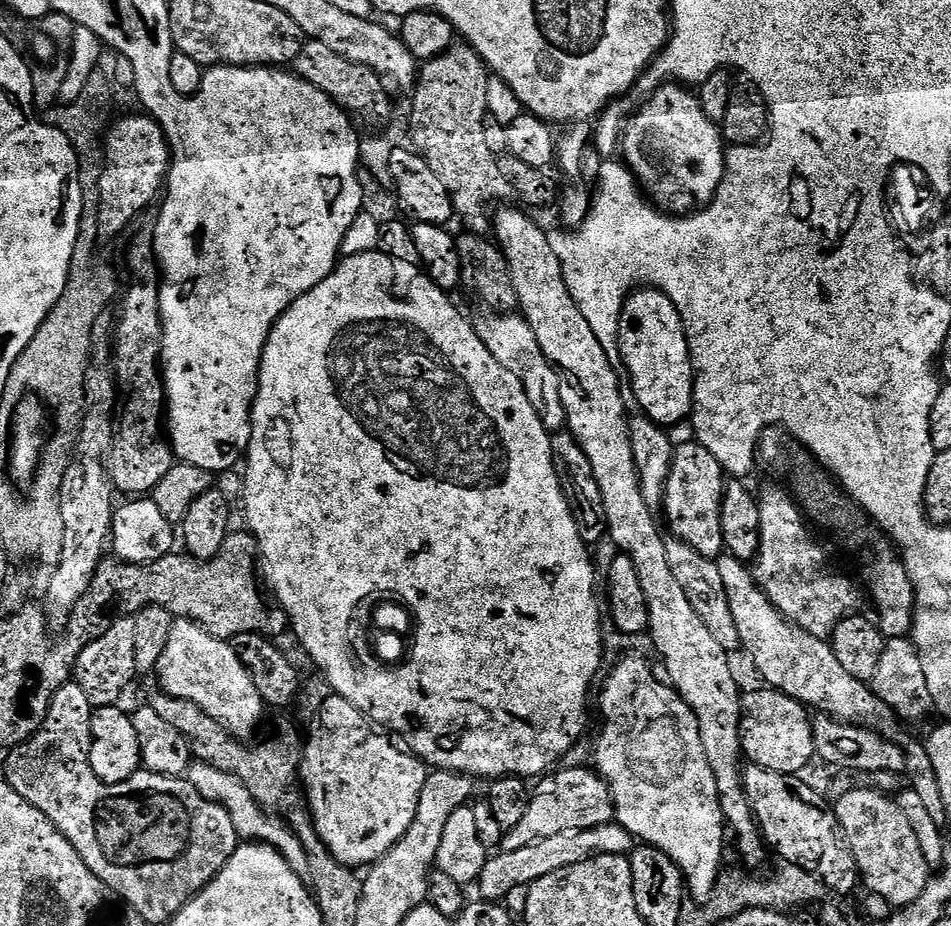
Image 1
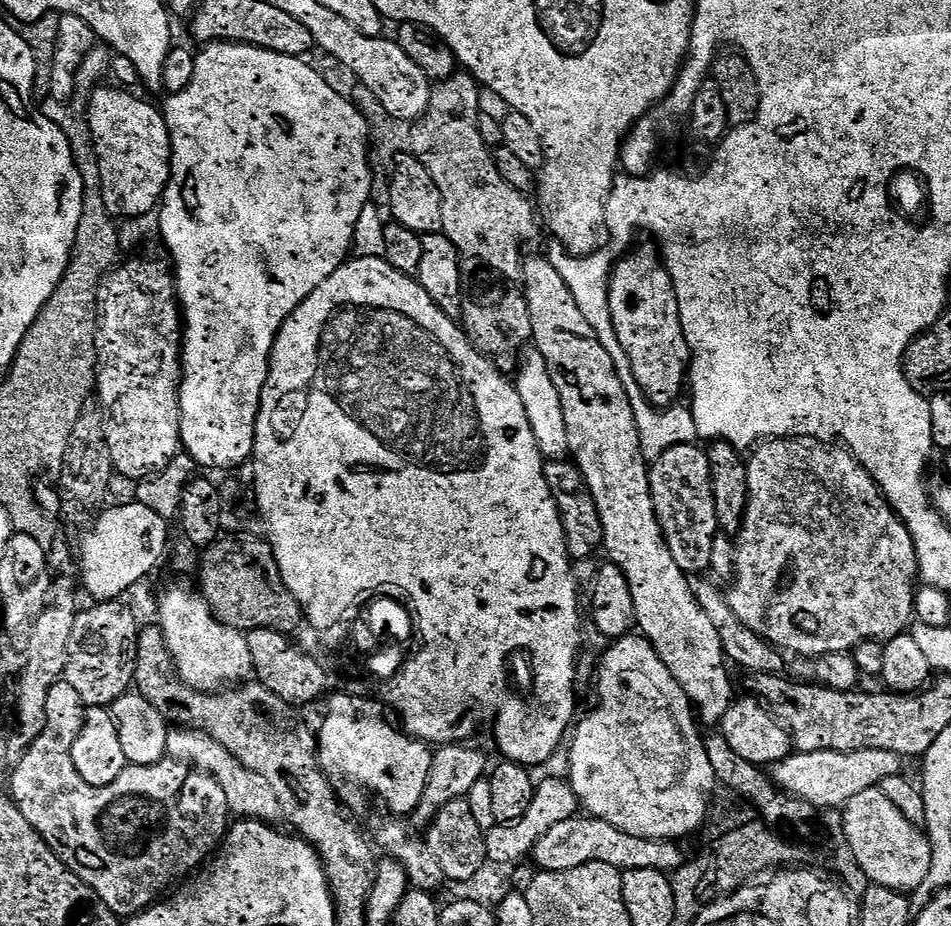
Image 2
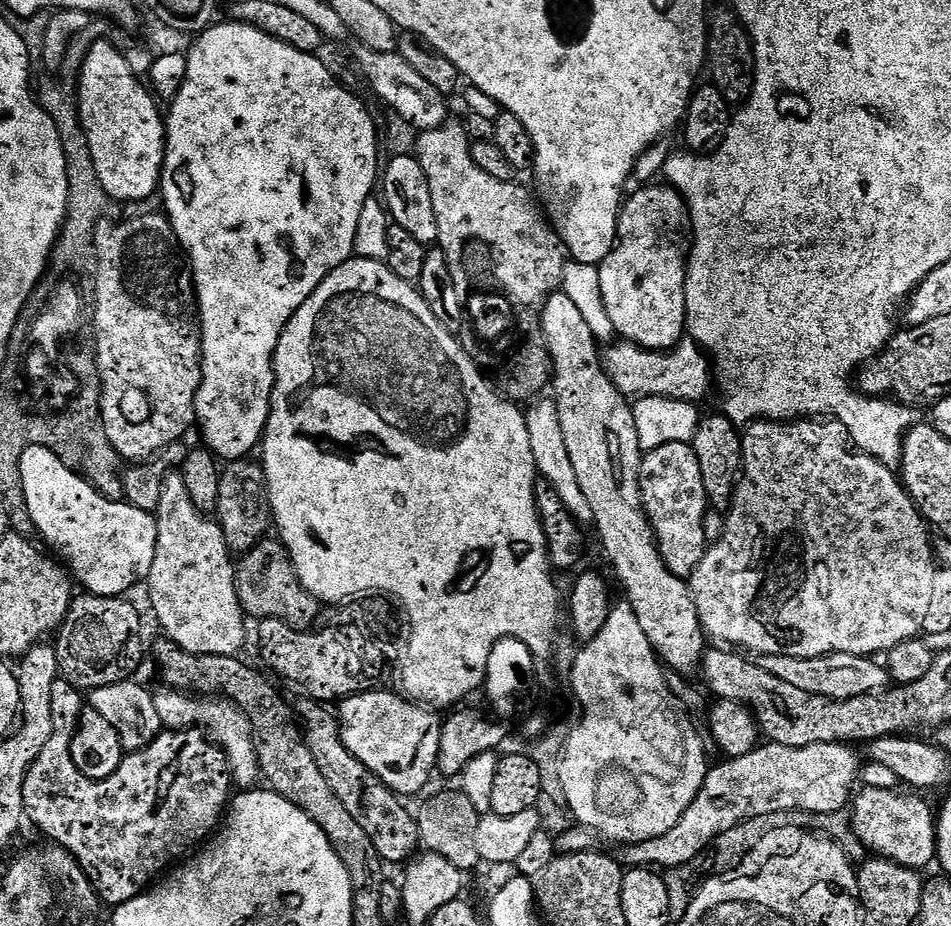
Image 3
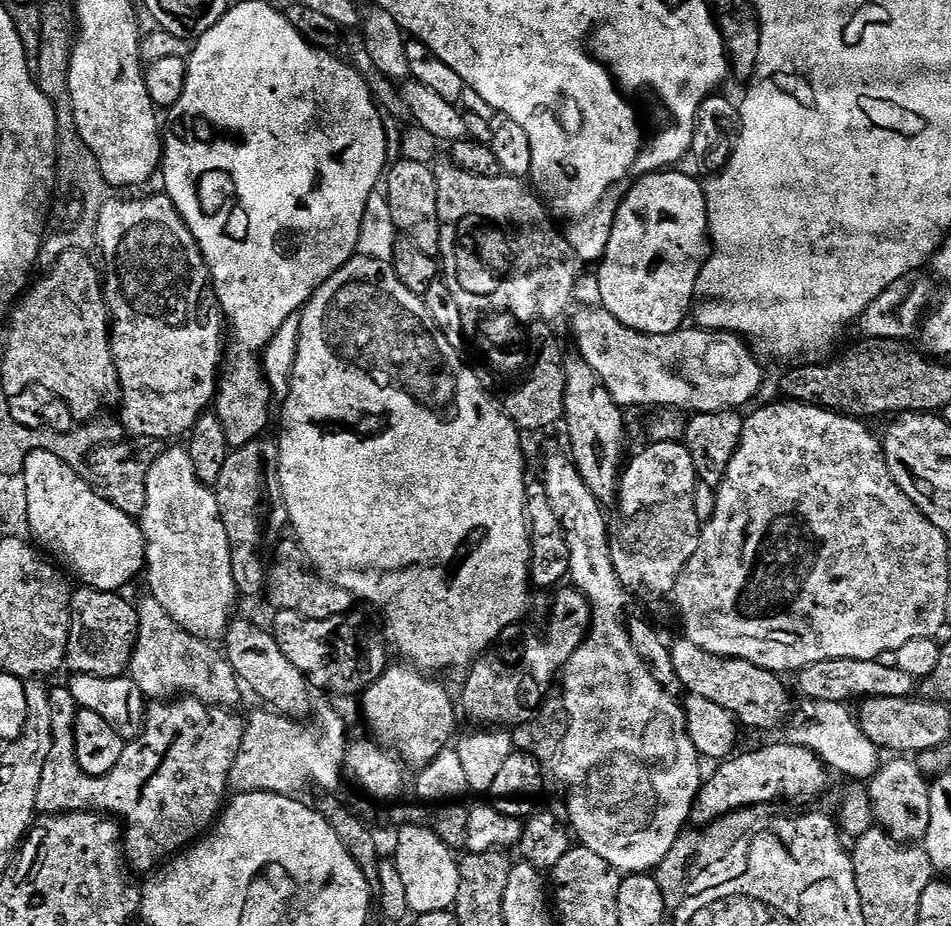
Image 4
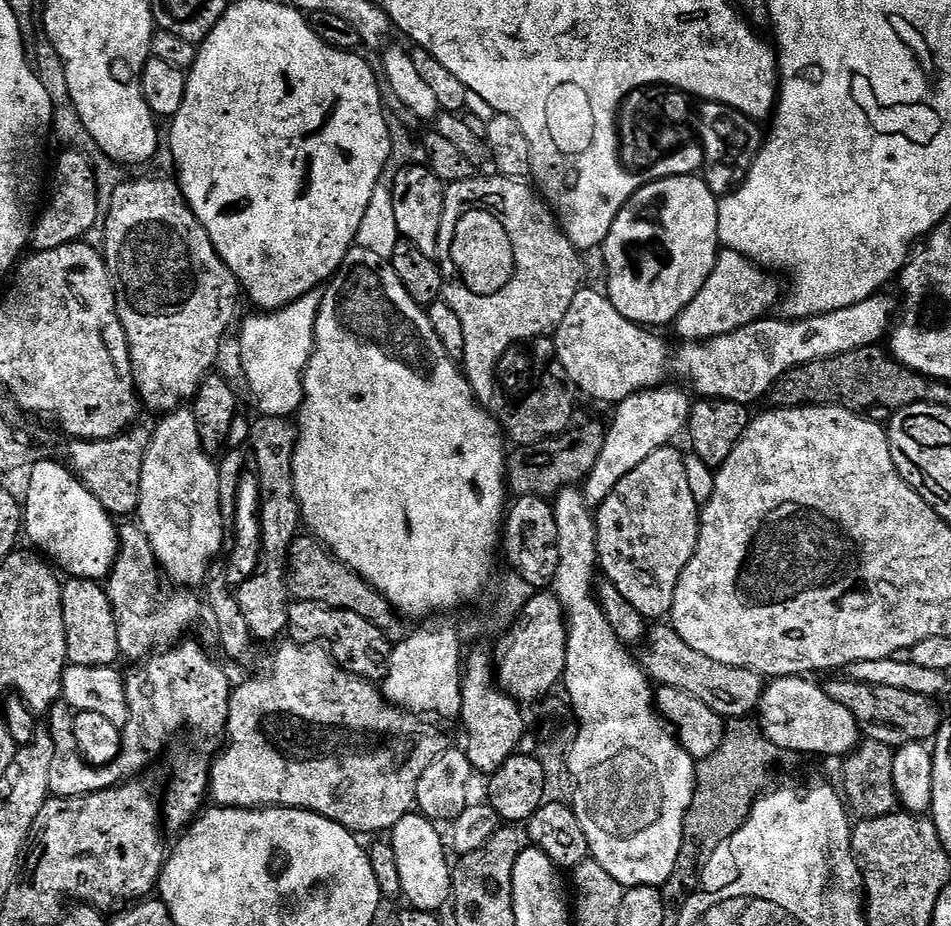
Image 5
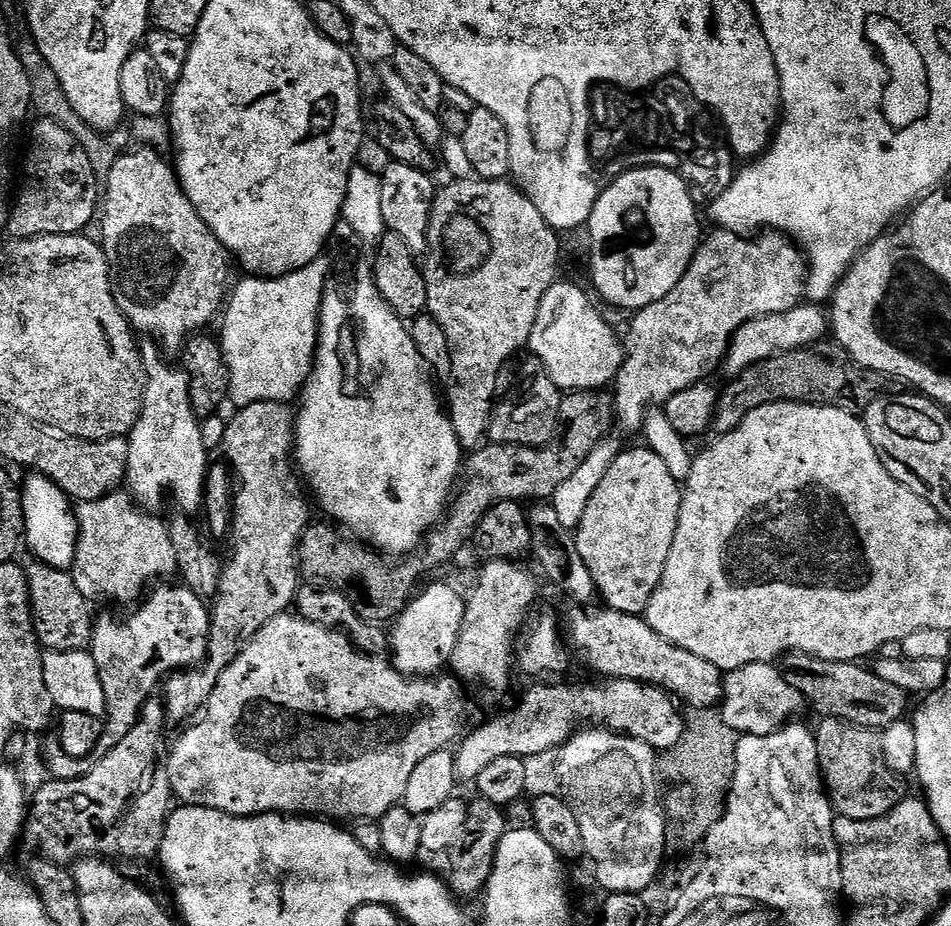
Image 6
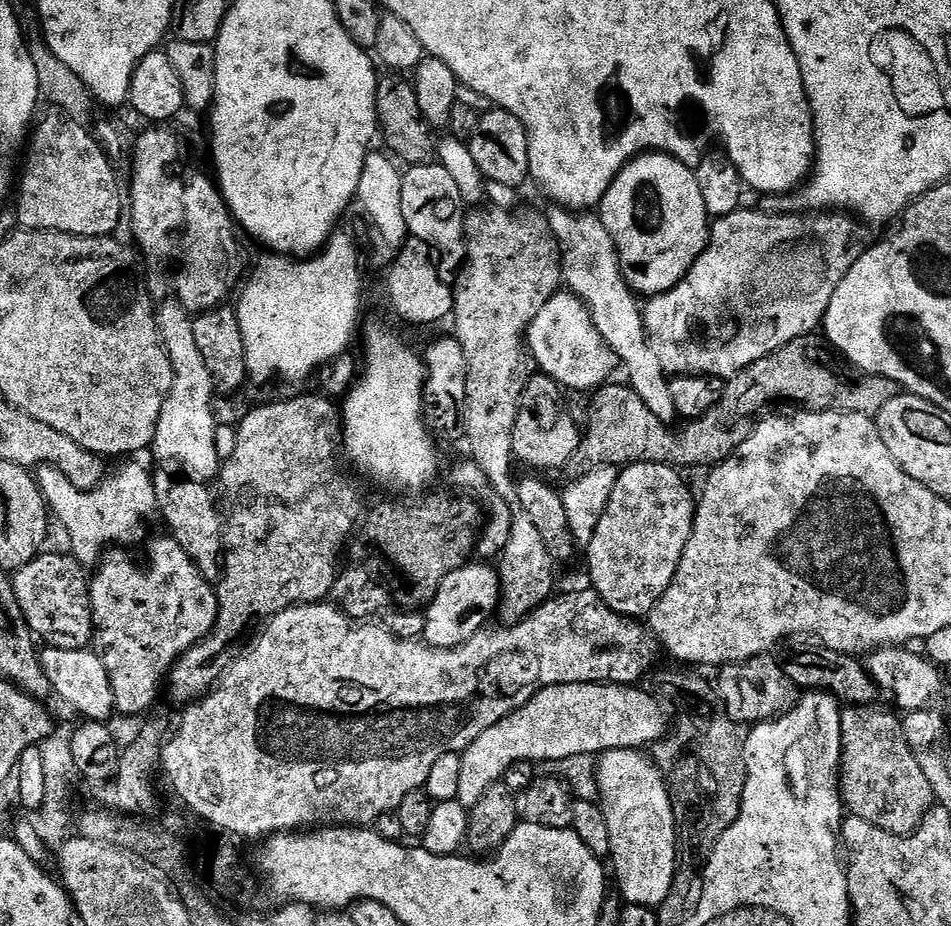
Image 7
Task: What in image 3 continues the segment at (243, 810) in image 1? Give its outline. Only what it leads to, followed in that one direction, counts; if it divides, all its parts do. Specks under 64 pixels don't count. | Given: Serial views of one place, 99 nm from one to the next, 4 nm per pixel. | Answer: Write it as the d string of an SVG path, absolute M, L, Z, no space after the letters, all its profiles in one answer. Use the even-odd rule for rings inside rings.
M167 686L161 687L161 689L161 692L157 691L154 695L154 710L158 710L161 725L168 730L203 730L208 739L226 754L228 768L232 771L233 785L240 790L255 789L259 785L256 784L259 780L261 783L262 773L260 771L260 759L256 753L256 742L252 738L250 718L246 718L244 711L234 701L227 698L213 698L208 694L189 694L173 690Z

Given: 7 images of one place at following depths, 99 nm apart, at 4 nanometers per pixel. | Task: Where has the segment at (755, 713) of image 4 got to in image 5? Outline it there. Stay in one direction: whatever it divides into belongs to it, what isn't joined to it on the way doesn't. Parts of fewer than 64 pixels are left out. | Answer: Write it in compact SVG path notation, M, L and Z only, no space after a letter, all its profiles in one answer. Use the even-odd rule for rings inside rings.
M660 622L647 629L643 648L642 667L657 685L688 692L698 698L698 702L706 702L706 706L722 718L744 718L760 703L766 684L758 673L714 662L714 658L706 658L706 654L698 654L698 650L690 650L690 646L686 646L686 642L682 642L667 623Z

